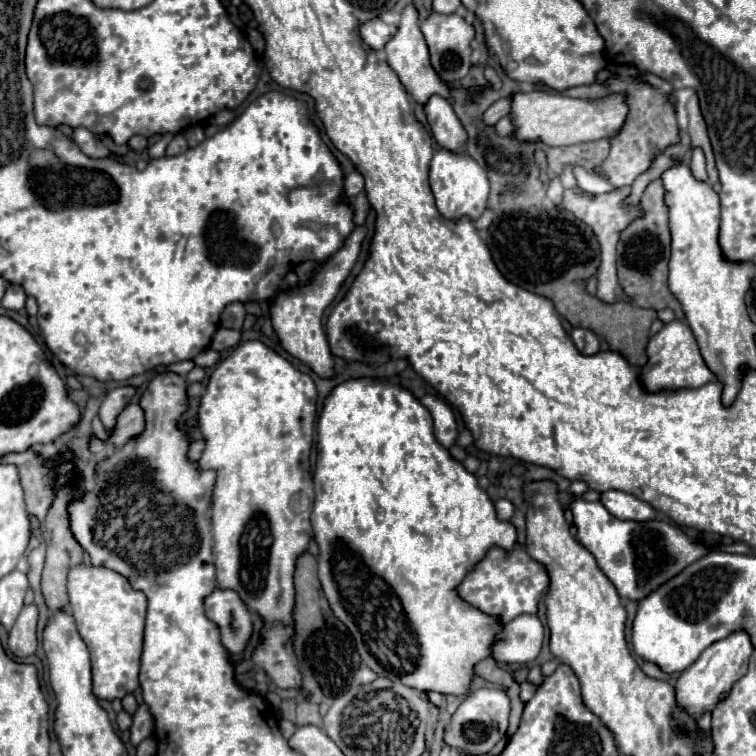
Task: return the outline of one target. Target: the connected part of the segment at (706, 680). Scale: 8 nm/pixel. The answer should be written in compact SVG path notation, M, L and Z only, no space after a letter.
M734 632L728 638L708 646L700 654L700 658L690 668L686 668L676 680L674 688L676 688L678 706L682 706L694 720L698 720L706 712L712 712L720 702L720 696L730 692L730 688L748 672L748 660L752 650L754 648L750 644L750 638L744 632Z

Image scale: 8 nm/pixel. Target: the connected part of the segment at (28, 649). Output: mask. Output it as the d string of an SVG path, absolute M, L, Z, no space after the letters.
M28 604L22 608L20 616L16 618L16 624L10 630L8 646L14 656L24 658L36 652L38 638L36 638L36 624L38 624L38 606Z

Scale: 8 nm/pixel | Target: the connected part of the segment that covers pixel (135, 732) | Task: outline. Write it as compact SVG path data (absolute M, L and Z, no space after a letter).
M142 704L138 712L134 714L134 724L130 728L130 744L138 746L144 738L148 738L154 732L154 718L148 712L148 706Z

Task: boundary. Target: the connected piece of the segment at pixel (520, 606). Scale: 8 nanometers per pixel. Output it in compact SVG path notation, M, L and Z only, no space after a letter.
M516 546L512 554L506 554L500 548L492 548L482 562L478 562L476 570L470 572L464 582L460 584L460 596L470 602L472 606L484 610L486 614L500 616L502 622L510 622L512 618L528 612L536 614L538 600L544 596L548 588L548 574L546 570L534 562L524 548Z

